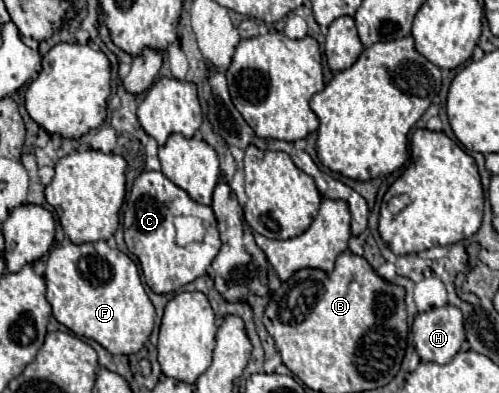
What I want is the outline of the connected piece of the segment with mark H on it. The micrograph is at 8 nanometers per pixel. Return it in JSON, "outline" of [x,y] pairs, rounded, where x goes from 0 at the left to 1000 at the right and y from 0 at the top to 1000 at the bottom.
{"outline":[[[906,774],[846,794],[826,824],[826,850],[850,921],[894,926],[934,865],[926,794]]]}

